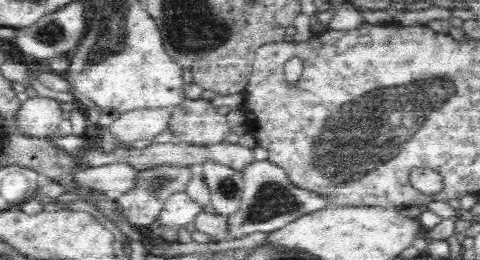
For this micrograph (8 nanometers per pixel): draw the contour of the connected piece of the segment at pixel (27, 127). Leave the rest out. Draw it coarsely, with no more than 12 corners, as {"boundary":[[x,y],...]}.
{"boundary":[[37,95],[20,104],[16,127],[49,139],[63,120],[59,101]]}

